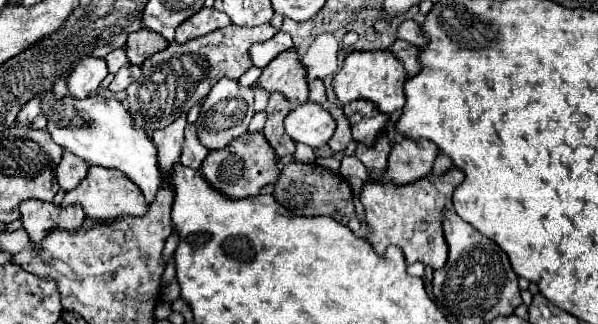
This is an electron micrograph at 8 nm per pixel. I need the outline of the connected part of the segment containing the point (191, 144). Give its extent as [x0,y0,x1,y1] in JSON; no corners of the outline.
[181,124,209,170]

